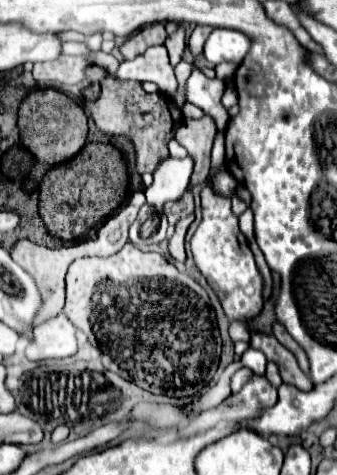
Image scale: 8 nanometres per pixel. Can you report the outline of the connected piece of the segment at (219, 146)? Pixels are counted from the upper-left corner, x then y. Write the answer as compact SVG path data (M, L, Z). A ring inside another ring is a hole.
M217 132L213 142L213 152L211 152L211 166L223 164L223 162L225 162L225 132Z

